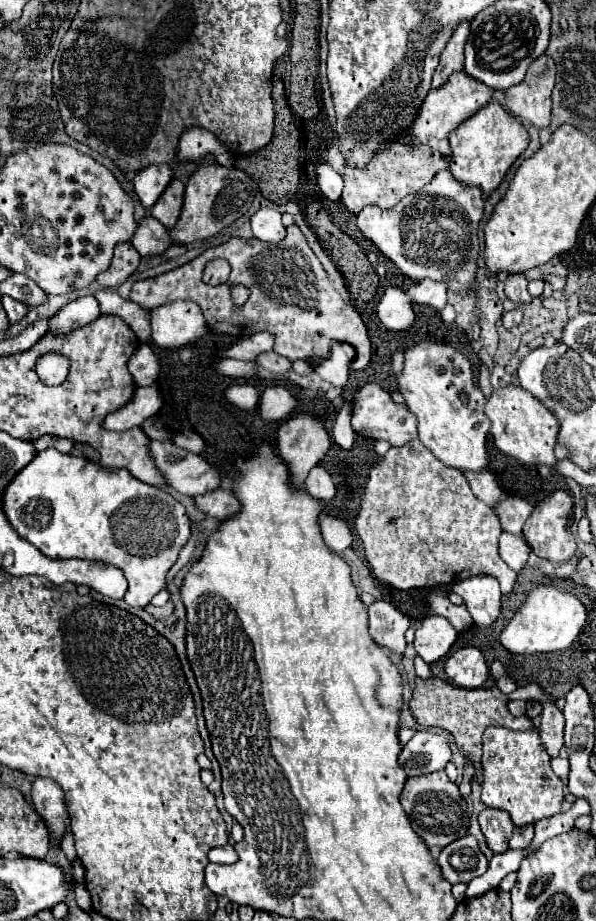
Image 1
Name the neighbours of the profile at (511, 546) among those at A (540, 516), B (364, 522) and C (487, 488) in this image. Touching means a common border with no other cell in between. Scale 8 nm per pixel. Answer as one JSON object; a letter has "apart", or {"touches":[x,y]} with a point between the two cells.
{"A":{"touches":[525,541]},"B":{"touches":[500,555]},"C":"apart"}

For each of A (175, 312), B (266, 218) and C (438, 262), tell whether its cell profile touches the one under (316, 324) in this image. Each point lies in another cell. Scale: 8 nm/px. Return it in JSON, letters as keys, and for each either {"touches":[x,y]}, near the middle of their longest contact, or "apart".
{"A":{"touches":[190,300]},"B":{"touches":[272,242]},"C":"apart"}

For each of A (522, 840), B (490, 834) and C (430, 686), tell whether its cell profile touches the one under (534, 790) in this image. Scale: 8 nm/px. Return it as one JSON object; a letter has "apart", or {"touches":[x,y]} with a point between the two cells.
{"A":{"touches":[524,826]},"B":{"touches":[505,811]},"C":{"touches":[497,726]}}

